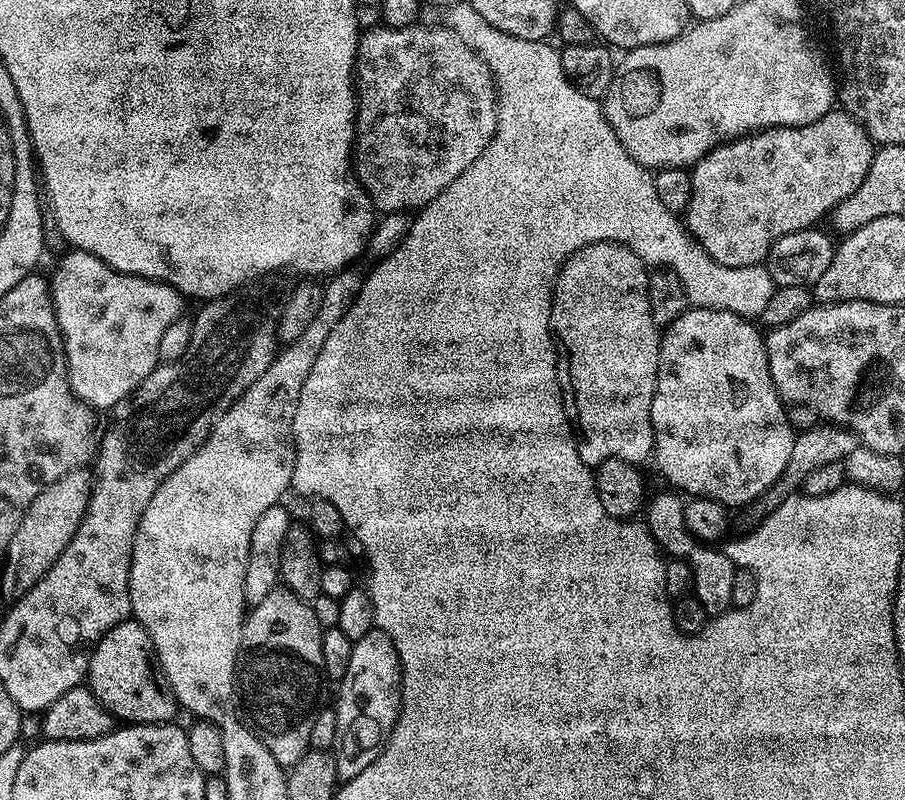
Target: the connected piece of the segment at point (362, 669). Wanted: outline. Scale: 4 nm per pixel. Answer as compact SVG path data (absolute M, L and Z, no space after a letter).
M373 634L354 641L350 666L346 666L346 674L338 682L340 697L334 701L338 718L334 749L337 777L362 774L378 758L400 713L400 678L398 650L394 650L394 642L388 636Z

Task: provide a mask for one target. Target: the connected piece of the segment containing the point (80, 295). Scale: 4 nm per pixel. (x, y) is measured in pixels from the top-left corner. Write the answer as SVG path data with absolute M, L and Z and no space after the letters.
M68 250L57 262L56 268L57 272L50 276L50 287L56 321L64 336L68 381L76 397L85 404L91 404L93 409L115 409L121 402L127 401L140 383L161 363L158 345L162 342L162 334L166 334L170 327L170 322L181 319L183 312L180 311L186 304L185 297L175 292L169 284L141 276L127 276L125 272L114 270L89 252Z

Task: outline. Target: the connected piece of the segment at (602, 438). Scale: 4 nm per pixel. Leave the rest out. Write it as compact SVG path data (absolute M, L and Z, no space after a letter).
M597 240L595 244L587 244L579 248L569 260L562 265L560 272L556 275L556 287L552 289L552 309L550 310L550 326L552 327L552 335L554 343L558 349L559 355L562 357L562 371L560 373L560 390L564 393L566 407L570 413L570 423L574 429L576 437L576 449L582 458L582 462L589 466L598 466L607 460L624 460L628 464L637 466L643 465L643 460L653 455L654 449L652 447L652 403L654 402L654 390L656 389L656 379L658 378L658 370L660 369L660 337L662 335L661 329L657 328L654 321L650 318L650 298L648 297L648 274L649 265L644 263L642 258L638 258L638 254L634 254L634 250L630 250L626 244L618 244L610 240Z

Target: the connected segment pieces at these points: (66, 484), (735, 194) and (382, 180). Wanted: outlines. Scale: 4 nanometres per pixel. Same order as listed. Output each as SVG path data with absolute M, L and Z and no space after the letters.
M87 467L75 468L70 474L58 478L58 482L46 486L46 490L42 490L42 494L30 502L14 538L6 544L8 562L2 588L9 601L15 602L26 595L48 573L50 566L58 562L62 550L70 546L88 509L93 483Z
M833 110L827 112L818 122L810 122L806 126L794 126L793 128L765 128L763 132L753 132L750 136L741 136L739 140L733 140L731 144L720 144L713 152L707 152L691 169L692 173L692 197L690 206L686 213L686 227L698 243L722 266L754 266L755 264L764 264L768 258L768 252L772 248L772 243L778 238L782 238L791 232L797 232L803 228L811 228L819 225L820 219L827 217L832 209L838 206L858 186L862 186L862 178L866 178L866 170L870 170L870 162L874 151L874 141L868 135L864 125L856 119L855 115L849 114L843 110Z
M379 26L365 31L360 38L360 45L356 51L356 67L354 69L354 87L356 90L356 142L354 145L354 176L358 183L364 187L370 199L373 209L377 213L387 214L389 212L407 213L408 208L419 210L428 205L442 190L454 182L464 173L470 165L490 146L496 129L496 85L490 70L485 66L480 54L475 52L458 34L447 26L439 28L385 28Z

